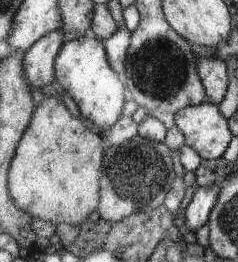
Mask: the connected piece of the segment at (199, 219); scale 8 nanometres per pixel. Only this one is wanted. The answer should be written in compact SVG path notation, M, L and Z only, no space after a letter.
M210 185L210 187L198 187L185 209L185 225L190 233L196 235L207 224L208 215L220 195L222 187Z

